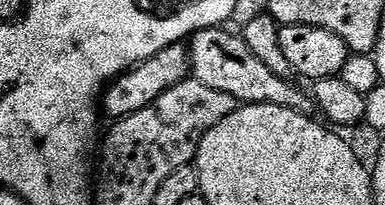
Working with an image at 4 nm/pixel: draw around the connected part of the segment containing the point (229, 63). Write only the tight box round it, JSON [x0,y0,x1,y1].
[188,26,315,116]

